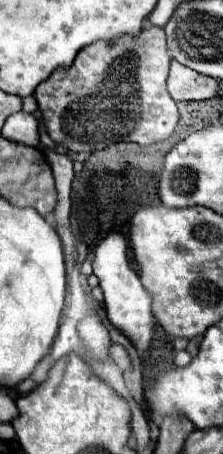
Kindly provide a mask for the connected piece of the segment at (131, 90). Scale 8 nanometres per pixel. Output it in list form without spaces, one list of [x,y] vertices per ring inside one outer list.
[[[145,27],[135,39],[119,39],[115,45],[93,43],[85,47],[69,69],[53,75],[35,89],[35,99],[49,137],[71,153],[99,151],[111,143],[135,141],[151,145],[171,137],[179,113],[167,91],[169,51],[165,31]]]

